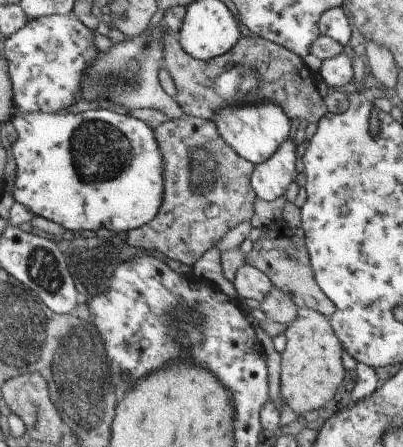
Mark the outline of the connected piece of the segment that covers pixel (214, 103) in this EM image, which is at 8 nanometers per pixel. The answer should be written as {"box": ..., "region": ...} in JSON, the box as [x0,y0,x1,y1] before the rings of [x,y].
{"box":[162,31,328,123],"region":[[[172,31],[162,35],[164,67],[171,73],[176,89],[176,101],[181,105],[186,115],[212,120],[215,113],[226,106],[243,106],[255,104],[262,100],[274,101],[280,104],[290,119],[304,119],[308,123],[319,123],[328,113],[324,97],[318,91],[316,74],[300,57],[291,49],[268,41],[262,36],[243,36],[241,40],[224,56],[218,56],[213,60],[199,60],[190,55],[181,44],[176,33]]]}

